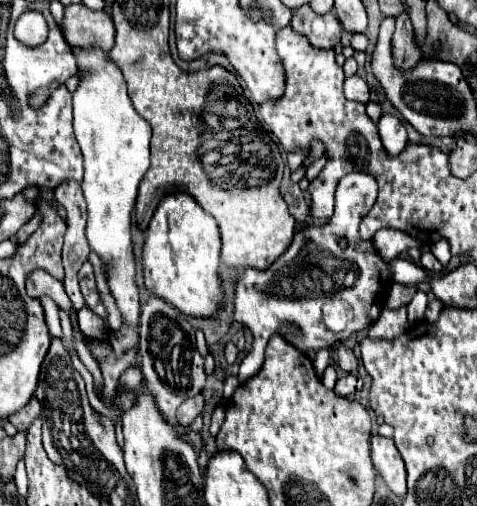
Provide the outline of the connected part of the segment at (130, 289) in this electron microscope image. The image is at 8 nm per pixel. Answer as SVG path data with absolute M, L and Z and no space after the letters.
M81 49L75 59L79 71L85 73L83 81L73 93L73 127L85 157L85 179L81 185L89 215L85 235L91 251L101 259L109 291L115 297L123 319L121 327L109 335L113 351L117 351L117 357L121 357L139 343L137 329L141 291L135 281L131 217L135 209L137 187L149 169L151 125L131 105L125 79L115 63L109 61L107 53L97 49Z

